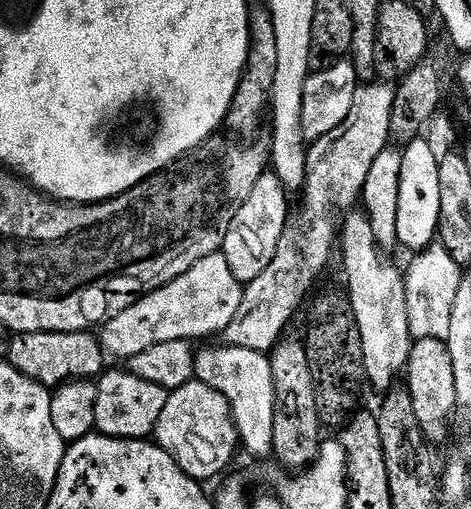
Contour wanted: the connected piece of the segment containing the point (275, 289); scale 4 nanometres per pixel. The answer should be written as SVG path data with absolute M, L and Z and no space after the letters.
M373 82L370 86L358 85L355 92L355 104L351 104L351 116L347 116L345 123L335 132L331 132L328 138L321 138L318 142L308 147L305 159L305 235L301 238L301 259L294 264L293 270L277 270L276 265L266 268L254 282L248 283L244 289L241 300L241 313L234 318L233 323L223 331L223 342L227 346L239 348L251 348L255 352L265 354L272 351L278 342L282 341L285 329L289 321L297 314L309 285L324 272L329 266L329 257L335 254L335 243L339 238L339 226L332 222L333 210L345 210L349 212L353 206L362 201L363 191L367 184L367 176L371 172L371 166L375 160L390 145L389 137L394 133L391 128L391 112L395 104L397 91L394 83Z

